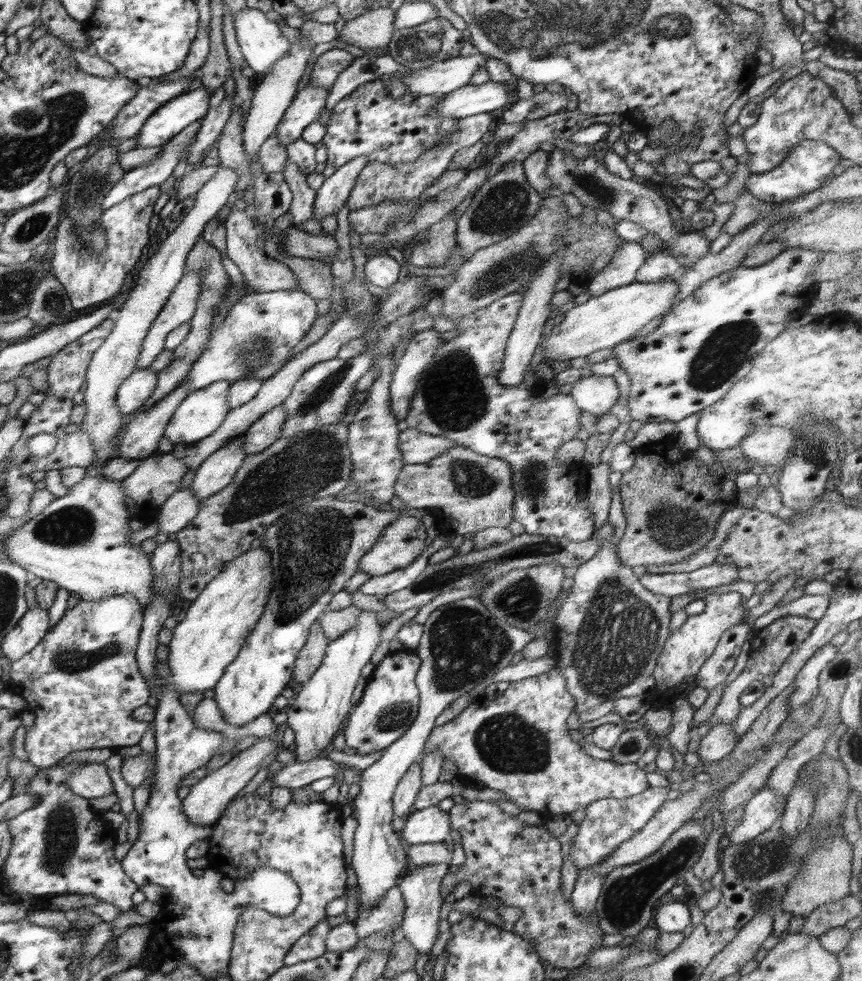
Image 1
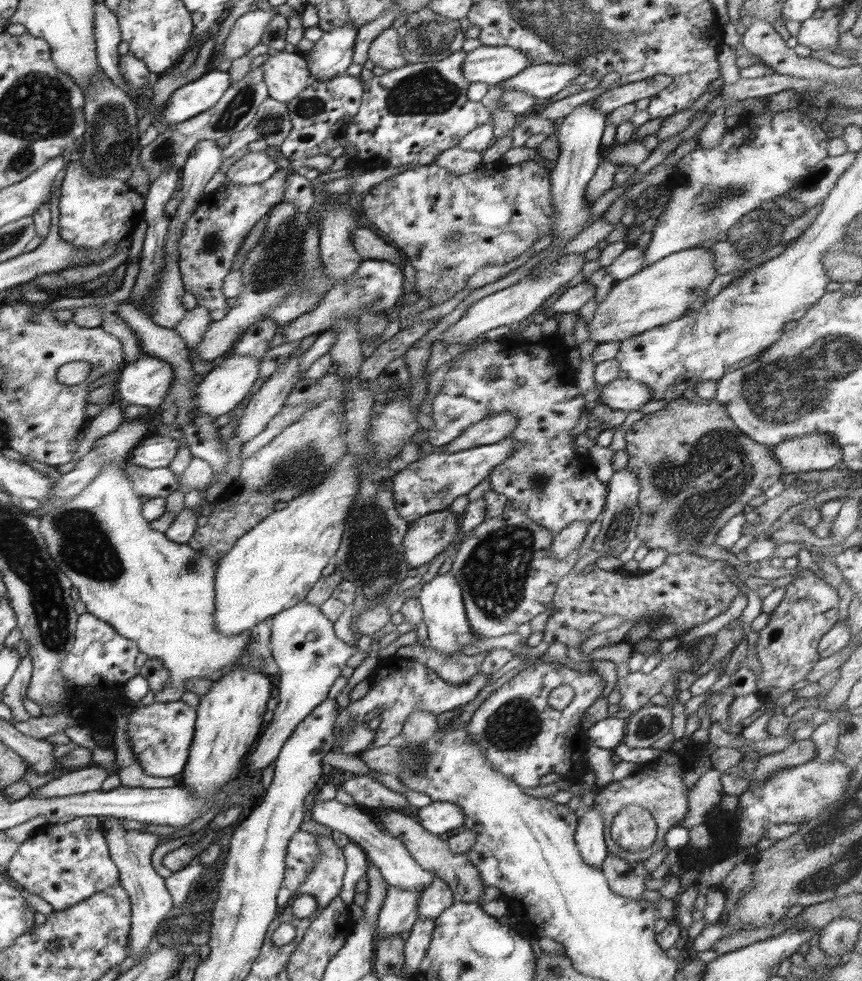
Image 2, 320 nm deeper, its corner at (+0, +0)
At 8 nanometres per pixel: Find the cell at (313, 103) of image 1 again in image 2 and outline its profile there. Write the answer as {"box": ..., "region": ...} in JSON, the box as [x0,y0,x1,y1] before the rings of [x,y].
{"box":[306,23,358,80],"region":[[[346,23],[337,29],[323,32],[306,58],[309,74],[314,80],[346,74],[347,68],[353,63],[358,29],[354,23]]]}

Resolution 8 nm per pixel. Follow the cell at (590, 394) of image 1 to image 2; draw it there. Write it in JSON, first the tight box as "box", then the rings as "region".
{"box":[599,378,653,413],"region":[[[616,378],[608,384],[601,385],[599,397],[604,404],[631,413],[644,408],[653,400],[652,389],[628,378]]]}

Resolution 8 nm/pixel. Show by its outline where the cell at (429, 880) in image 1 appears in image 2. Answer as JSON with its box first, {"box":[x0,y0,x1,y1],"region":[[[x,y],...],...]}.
{"box":[311,799,435,891],"region":[[[336,799],[326,800],[326,802],[314,802],[311,807],[312,817],[318,824],[342,832],[344,836],[348,836],[351,842],[355,842],[367,854],[369,862],[375,864],[384,877],[384,880],[390,885],[417,891],[424,890],[433,880],[435,874],[424,870],[412,858],[410,851],[404,846],[401,840],[390,835],[386,830],[380,830],[371,816],[365,814],[359,806],[348,806],[340,803]]]}

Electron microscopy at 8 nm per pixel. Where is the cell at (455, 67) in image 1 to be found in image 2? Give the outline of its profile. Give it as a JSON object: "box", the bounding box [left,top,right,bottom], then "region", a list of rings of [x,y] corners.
{"box":[462,46,533,83],"region":[[[484,46],[467,52],[462,72],[470,83],[502,83],[533,64],[527,54],[511,46]]]}

